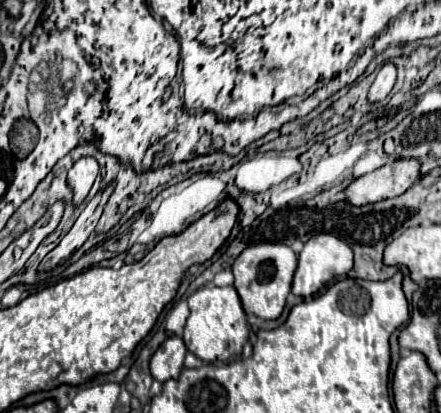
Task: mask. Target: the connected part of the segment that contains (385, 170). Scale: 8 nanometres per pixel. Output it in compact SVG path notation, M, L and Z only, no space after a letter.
M401 158L389 162L361 178L347 188L347 200L353 206L373 204L405 194L421 178L421 162L417 158Z

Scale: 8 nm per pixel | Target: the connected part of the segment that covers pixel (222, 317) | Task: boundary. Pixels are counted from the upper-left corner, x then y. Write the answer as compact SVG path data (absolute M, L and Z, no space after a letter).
M203 286L193 292L187 302L191 310L183 332L187 350L191 350L203 362L219 362L229 360L231 356L239 356L243 344L249 340L249 324L235 286Z

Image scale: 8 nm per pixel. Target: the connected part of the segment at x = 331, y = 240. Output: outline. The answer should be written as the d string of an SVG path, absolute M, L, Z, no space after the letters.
M317 234L309 238L299 254L299 264L293 276L295 296L315 296L335 276L353 268L353 250L333 234Z

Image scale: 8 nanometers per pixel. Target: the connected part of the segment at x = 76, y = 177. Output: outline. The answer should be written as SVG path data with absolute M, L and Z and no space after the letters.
M83 156L73 164L73 168L67 174L67 182L75 192L73 196L75 206L87 198L97 176L99 176L99 162L93 156Z

